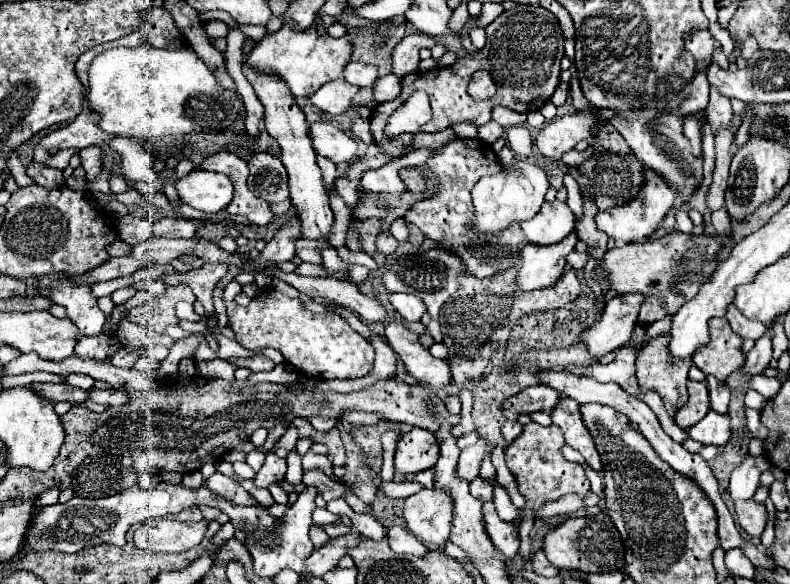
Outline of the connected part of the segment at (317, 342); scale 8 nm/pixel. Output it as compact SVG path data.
M277 290L257 294L249 306L227 302L227 326L235 332L235 340L249 350L275 348L301 374L313 378L361 378L373 368L373 346L359 336L349 324L333 314L313 314L303 308L299 298L289 298Z

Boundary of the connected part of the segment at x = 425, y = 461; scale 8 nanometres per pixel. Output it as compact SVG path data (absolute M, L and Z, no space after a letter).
M411 428L403 434L395 452L395 472L417 474L433 468L439 458L439 444L433 432L423 428Z

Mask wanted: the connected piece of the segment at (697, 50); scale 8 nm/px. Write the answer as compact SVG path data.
M695 30L685 36L685 50L695 58L695 72L701 72L713 64L713 52L721 50L721 44L709 30Z

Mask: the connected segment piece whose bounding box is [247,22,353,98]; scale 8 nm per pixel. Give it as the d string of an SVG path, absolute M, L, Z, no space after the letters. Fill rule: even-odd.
M285 22L281 30L267 34L255 46L255 50L247 60L249 66L279 74L287 82L295 98L309 96L317 92L323 84L343 78L343 66L351 60L353 54L353 44L349 34L343 34L341 38L333 38L333 36L321 36L313 26L309 26L307 30L299 30L299 28L301 26L297 22Z

